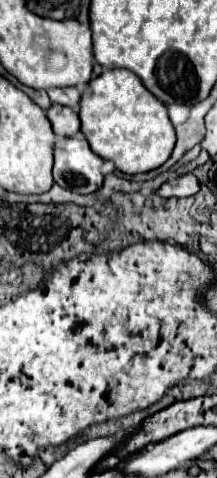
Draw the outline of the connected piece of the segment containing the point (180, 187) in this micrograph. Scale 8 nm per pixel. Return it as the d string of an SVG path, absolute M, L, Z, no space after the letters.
M186 173L182 177L168 179L162 187L156 189L156 193L160 197L190 197L198 191L198 187L200 187L198 179L192 173Z

